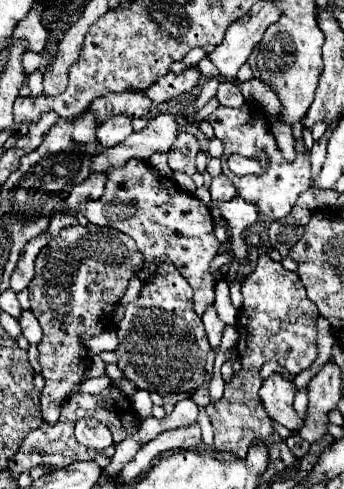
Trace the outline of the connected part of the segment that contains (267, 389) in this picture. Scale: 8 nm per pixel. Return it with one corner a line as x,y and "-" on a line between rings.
281,374
265,378
261,386
261,400
267,414
289,430
299,430
305,424
303,418
299,418
293,408
295,392
295,384
291,380
285,380

